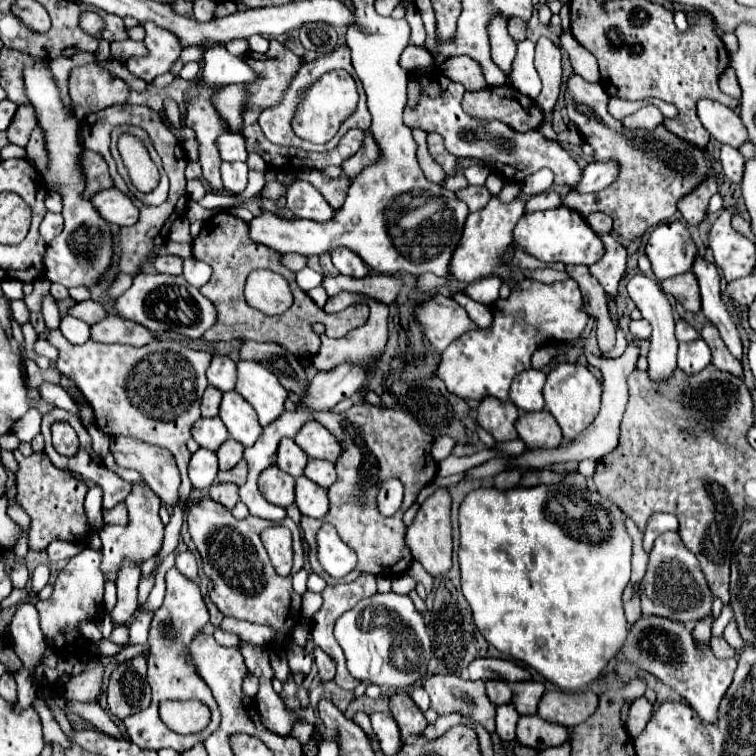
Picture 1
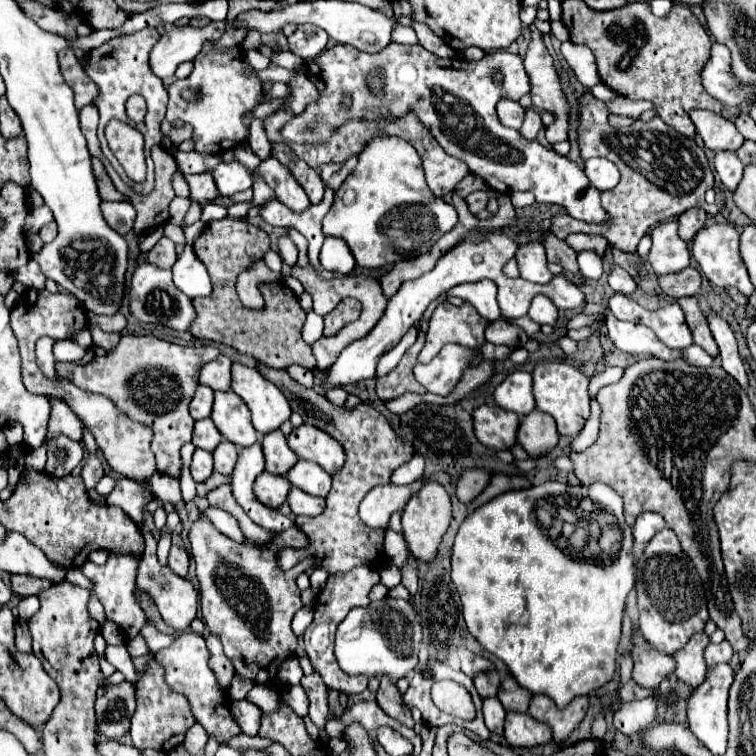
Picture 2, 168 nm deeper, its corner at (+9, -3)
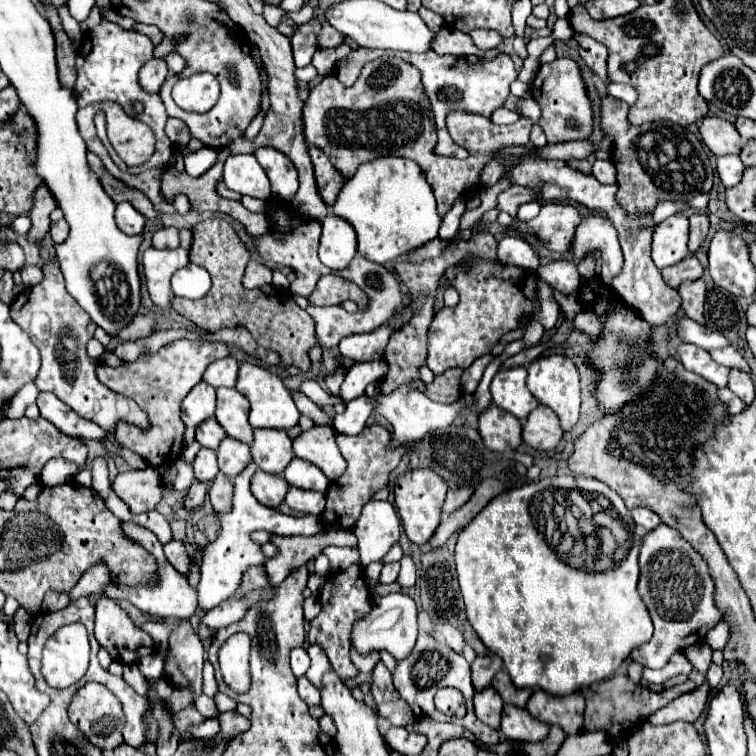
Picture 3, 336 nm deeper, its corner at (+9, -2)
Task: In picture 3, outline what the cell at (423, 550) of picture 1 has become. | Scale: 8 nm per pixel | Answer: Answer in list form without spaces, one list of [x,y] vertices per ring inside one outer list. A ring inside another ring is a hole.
[[[429,468],[407,472],[405,476],[401,476],[401,478],[397,480],[395,504],[397,504],[399,518],[401,518],[401,522],[403,522],[403,530],[405,530],[407,538],[409,538],[413,544],[423,546],[423,544],[427,544],[427,542],[433,538],[437,526],[441,524],[445,494],[447,494],[447,484],[443,482],[443,478],[441,478],[439,474],[435,474],[435,472],[429,470]]]

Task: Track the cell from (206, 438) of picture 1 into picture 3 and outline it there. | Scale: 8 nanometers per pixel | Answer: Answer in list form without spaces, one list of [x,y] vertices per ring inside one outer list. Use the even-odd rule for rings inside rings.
[[[209,418],[209,420],[203,420],[199,426],[197,426],[197,442],[203,446],[203,448],[211,448],[211,450],[217,450],[217,446],[221,444],[221,440],[225,438],[225,430],[219,426],[219,422],[215,418]]]

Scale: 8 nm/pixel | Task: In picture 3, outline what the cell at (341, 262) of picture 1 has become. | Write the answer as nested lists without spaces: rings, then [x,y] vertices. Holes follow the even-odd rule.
[[[329,214],[323,222],[319,260],[327,268],[337,272],[347,268],[355,254],[357,254],[355,230],[345,220],[333,218],[333,214]]]

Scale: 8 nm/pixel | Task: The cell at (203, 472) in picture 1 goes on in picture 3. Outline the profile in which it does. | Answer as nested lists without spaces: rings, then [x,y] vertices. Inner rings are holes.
[[[201,448],[195,456],[195,462],[193,462],[193,470],[195,470],[195,478],[201,480],[201,482],[211,482],[219,468],[217,468],[217,456],[213,450],[209,448]]]

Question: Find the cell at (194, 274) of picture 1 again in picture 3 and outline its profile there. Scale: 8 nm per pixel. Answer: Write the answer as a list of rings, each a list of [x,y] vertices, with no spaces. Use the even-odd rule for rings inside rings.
[[[189,262],[187,266],[179,268],[173,274],[171,288],[173,288],[175,296],[203,298],[203,296],[207,296],[209,288],[211,288],[211,278],[209,278],[209,272],[205,268]]]

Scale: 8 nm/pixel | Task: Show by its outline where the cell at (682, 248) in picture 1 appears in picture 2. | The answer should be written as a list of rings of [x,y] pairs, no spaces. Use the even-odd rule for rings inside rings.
[[[677,221],[659,223],[651,231],[651,237],[653,247],[647,255],[647,261],[657,275],[677,273],[689,267],[689,249],[685,241],[681,241],[681,237],[677,235]]]

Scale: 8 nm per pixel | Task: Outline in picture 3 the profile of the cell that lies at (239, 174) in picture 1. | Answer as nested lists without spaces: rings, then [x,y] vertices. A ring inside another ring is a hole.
[[[235,154],[225,160],[223,182],[229,190],[251,198],[267,200],[271,196],[269,178],[253,154]]]

